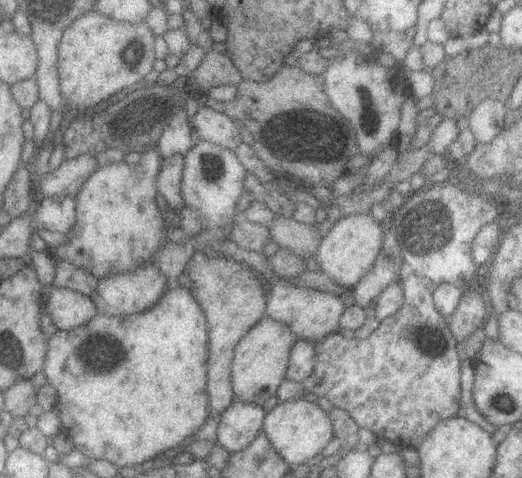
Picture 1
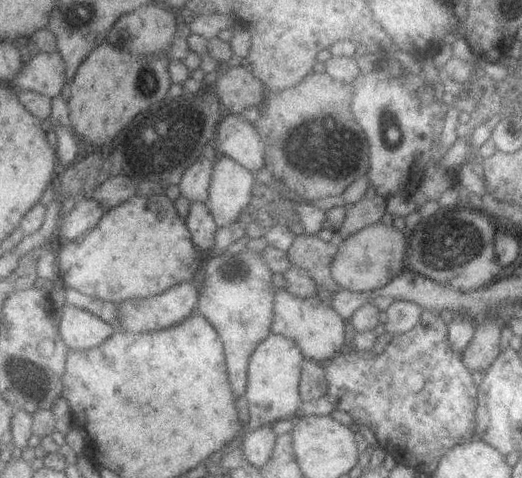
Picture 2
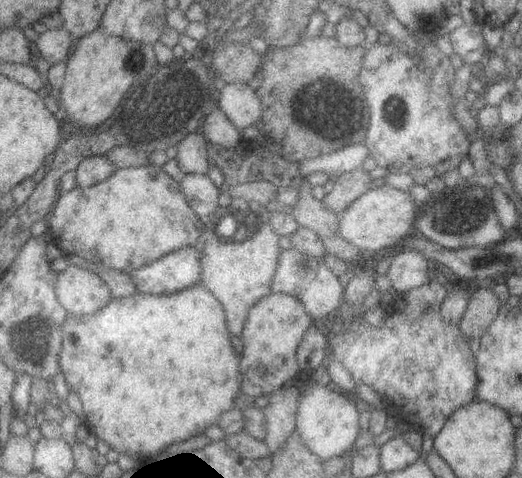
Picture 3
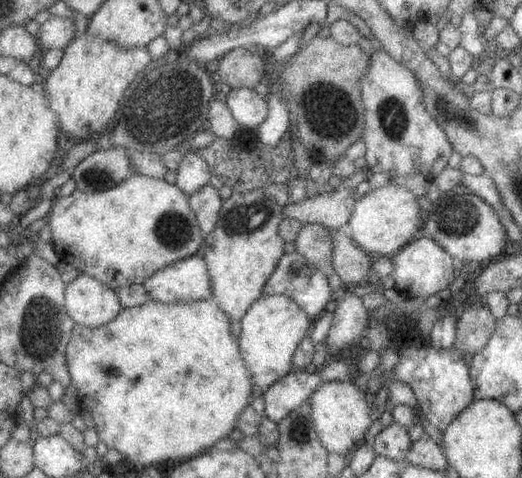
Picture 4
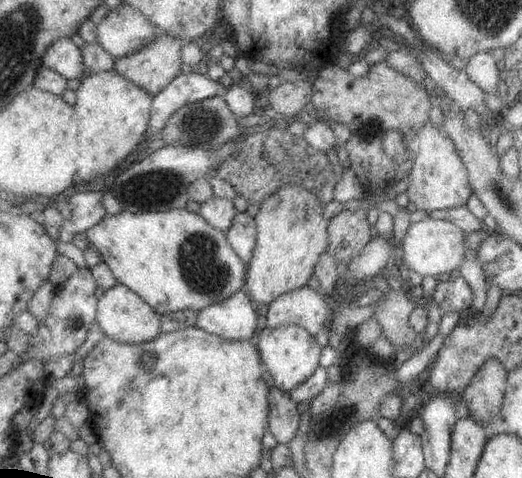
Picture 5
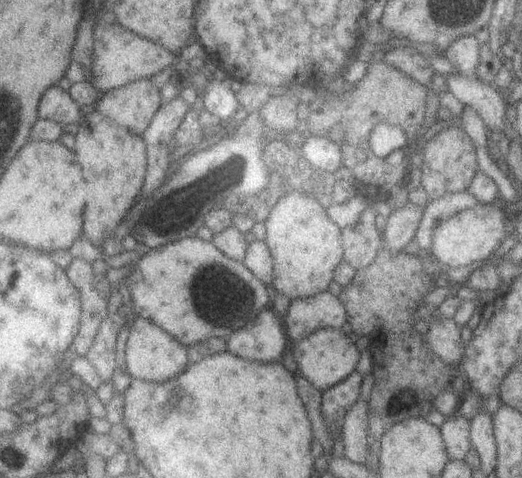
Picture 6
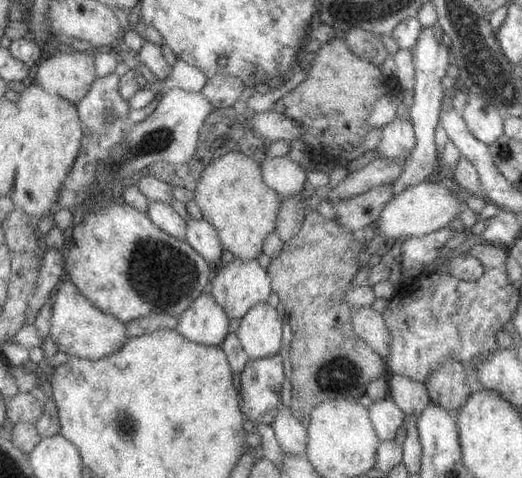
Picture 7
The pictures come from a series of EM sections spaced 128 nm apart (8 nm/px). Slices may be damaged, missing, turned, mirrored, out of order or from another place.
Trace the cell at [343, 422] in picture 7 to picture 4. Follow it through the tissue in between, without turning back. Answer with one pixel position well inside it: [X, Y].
[342, 414]

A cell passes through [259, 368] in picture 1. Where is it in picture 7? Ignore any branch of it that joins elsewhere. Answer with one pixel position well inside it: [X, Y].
[262, 332]

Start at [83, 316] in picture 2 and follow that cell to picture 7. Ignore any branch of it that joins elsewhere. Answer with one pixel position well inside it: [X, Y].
[81, 330]

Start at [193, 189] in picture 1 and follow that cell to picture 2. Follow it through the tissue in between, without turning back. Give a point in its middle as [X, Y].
[231, 192]

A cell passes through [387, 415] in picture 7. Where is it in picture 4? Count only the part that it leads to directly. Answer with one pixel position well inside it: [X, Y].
[393, 441]

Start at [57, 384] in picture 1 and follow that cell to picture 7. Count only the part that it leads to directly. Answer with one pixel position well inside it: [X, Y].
[158, 420]

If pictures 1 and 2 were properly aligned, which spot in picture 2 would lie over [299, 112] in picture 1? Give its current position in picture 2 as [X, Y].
[312, 123]

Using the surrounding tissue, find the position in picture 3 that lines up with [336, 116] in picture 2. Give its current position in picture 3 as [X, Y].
[333, 78]

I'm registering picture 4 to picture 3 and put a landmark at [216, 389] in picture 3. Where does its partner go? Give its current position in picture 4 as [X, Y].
[218, 391]

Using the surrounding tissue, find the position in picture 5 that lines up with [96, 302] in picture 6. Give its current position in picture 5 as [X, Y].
[83, 259]

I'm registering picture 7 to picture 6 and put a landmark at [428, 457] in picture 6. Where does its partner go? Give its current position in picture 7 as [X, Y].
[351, 440]

